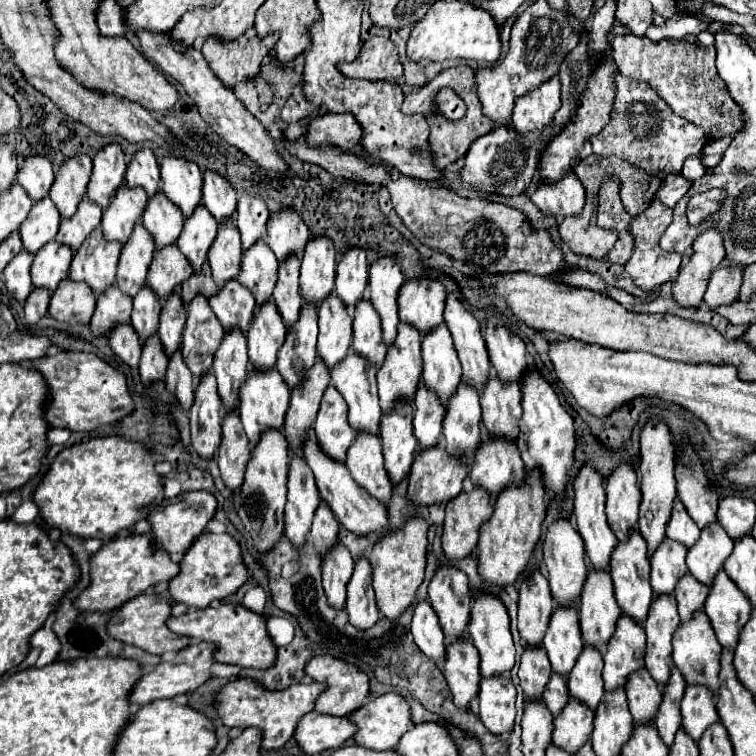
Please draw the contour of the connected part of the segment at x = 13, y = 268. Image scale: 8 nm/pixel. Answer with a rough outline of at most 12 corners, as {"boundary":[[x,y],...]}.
{"boundary":[[22,249],[4,271],[8,291],[24,301],[30,281],[32,253]]}

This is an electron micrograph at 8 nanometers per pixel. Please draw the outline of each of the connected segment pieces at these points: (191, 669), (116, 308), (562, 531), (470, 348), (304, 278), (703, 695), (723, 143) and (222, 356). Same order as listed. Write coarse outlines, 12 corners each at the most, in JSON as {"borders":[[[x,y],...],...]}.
{"borders":[[[196,641],[136,683],[130,712],[196,691],[212,677],[214,643]],[[110,285],[96,301],[92,329],[130,323],[132,297]],[[568,519],[544,539],[552,597],[574,605],[588,575],[584,541]],[[448,293],[444,321],[452,331],[464,381],[490,379],[478,319]],[[310,237],[300,259],[302,299],[334,289],[332,239]],[[686,685],[682,725],[694,741],[718,721],[714,693]],[[732,137],[706,143],[706,155],[724,153]],[[224,333],[212,371],[224,409],[238,407],[248,373],[246,335]]]}

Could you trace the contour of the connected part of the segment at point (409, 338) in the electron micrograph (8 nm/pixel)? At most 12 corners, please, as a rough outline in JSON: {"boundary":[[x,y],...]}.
{"boundary":[[398,323],[378,369],[382,411],[412,401],[420,371],[416,327]]}

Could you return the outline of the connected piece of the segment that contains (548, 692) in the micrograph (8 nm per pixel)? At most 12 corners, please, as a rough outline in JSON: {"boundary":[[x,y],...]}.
{"boundary":[[550,675],[542,699],[558,715],[570,699],[566,679]]}

